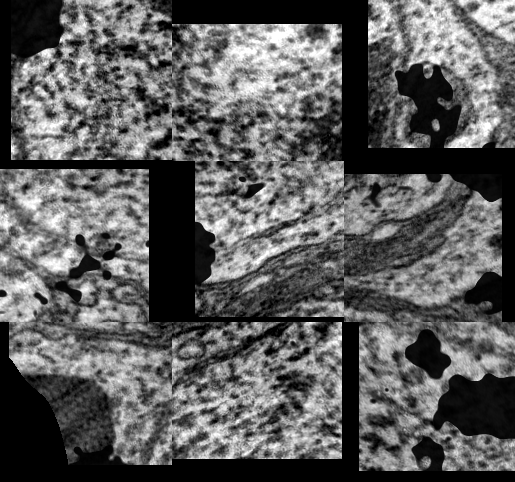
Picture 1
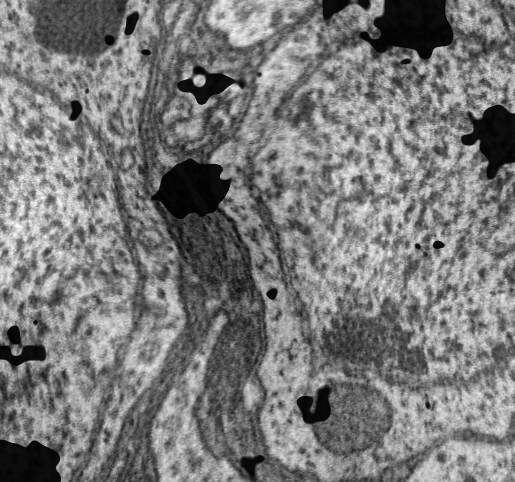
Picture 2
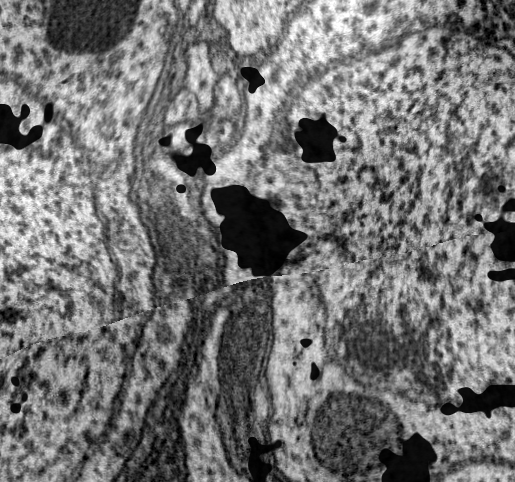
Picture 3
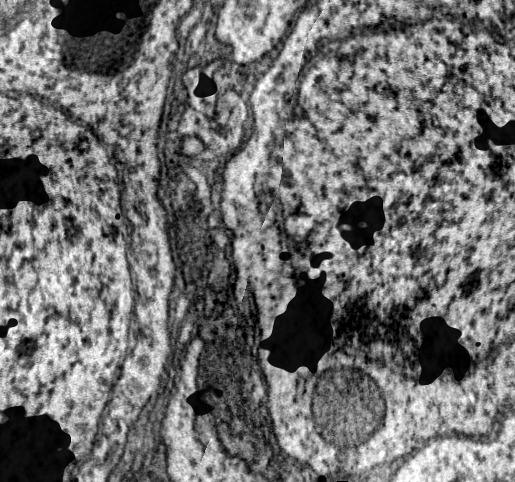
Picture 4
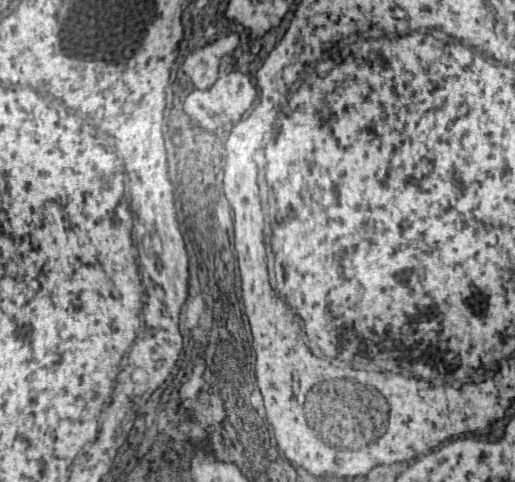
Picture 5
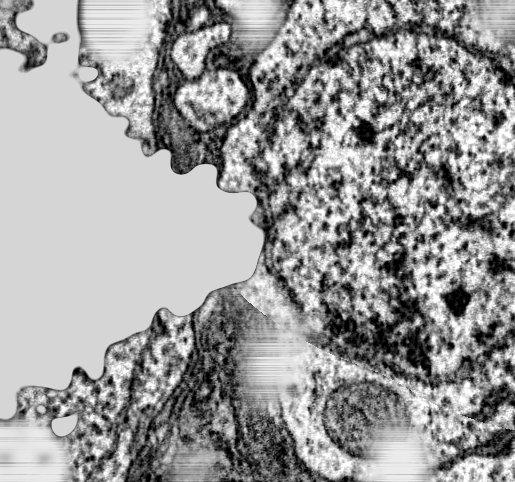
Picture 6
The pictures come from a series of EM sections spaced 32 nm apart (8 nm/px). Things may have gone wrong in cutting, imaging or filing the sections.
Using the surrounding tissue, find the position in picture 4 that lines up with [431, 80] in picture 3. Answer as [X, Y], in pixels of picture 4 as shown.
[454, 69]

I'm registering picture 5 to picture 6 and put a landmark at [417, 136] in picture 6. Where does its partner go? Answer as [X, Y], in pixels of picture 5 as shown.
[426, 142]

